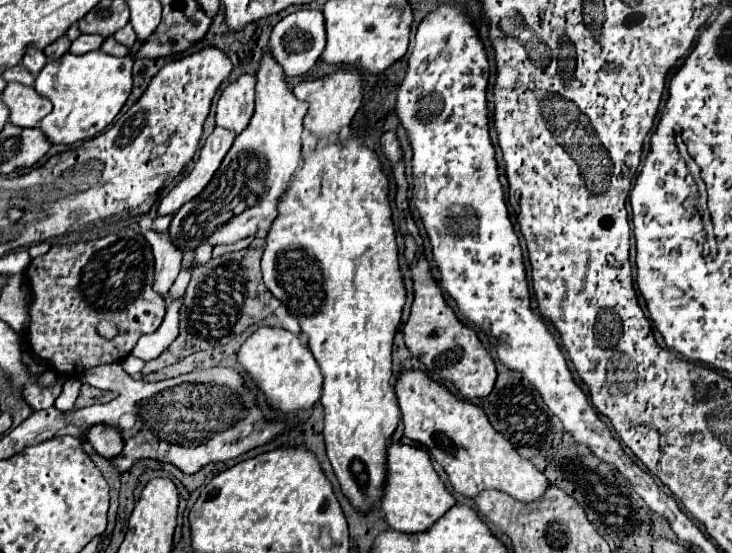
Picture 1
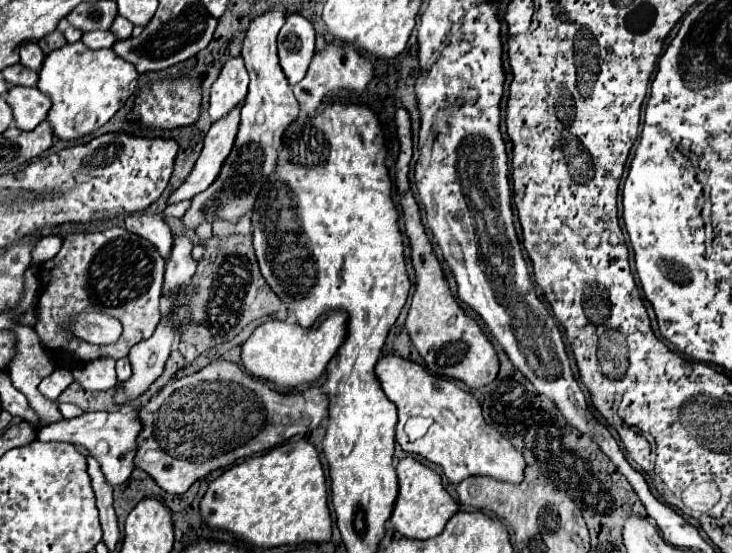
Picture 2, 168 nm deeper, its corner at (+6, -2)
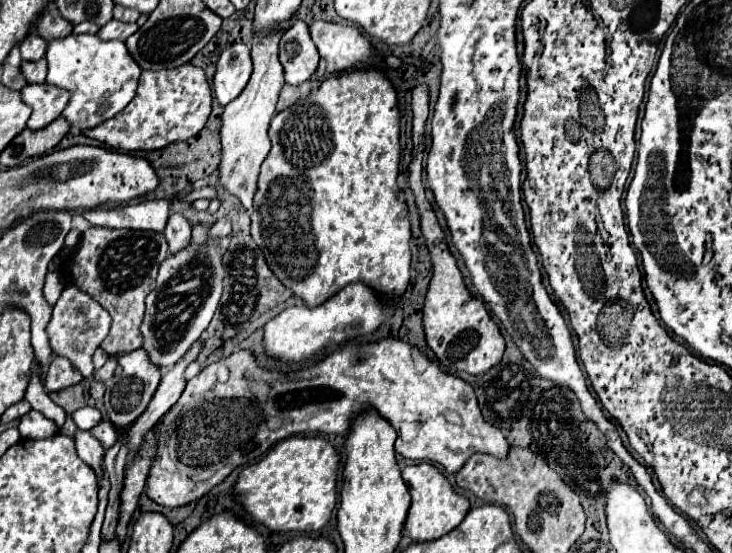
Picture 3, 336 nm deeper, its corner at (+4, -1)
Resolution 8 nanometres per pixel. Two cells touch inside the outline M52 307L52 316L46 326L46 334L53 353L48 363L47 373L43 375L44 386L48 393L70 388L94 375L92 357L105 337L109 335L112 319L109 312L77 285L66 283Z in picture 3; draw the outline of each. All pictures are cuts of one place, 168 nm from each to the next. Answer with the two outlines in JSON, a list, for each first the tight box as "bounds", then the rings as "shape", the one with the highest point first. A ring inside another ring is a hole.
[{"bounds":[46,283,112,378],"shape":[[[66,283],[56,302],[52,307],[50,322],[46,326],[53,356],[67,358],[84,378],[92,377],[95,371],[92,357],[105,337],[109,335],[112,325],[111,316],[101,304],[71,283]]]},{"bounds":[43,356,84,393],"shape":[[[53,356],[48,363],[47,373],[43,375],[44,386],[48,393],[70,388],[82,382],[84,376],[79,373],[71,361],[62,356]]]}]

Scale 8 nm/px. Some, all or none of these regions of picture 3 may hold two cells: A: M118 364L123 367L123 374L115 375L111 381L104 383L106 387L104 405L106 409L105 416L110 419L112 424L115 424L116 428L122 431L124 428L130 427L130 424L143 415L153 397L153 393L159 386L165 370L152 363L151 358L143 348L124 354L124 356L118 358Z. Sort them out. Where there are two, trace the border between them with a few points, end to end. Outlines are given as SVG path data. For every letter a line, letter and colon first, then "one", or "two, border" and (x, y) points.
A: one

